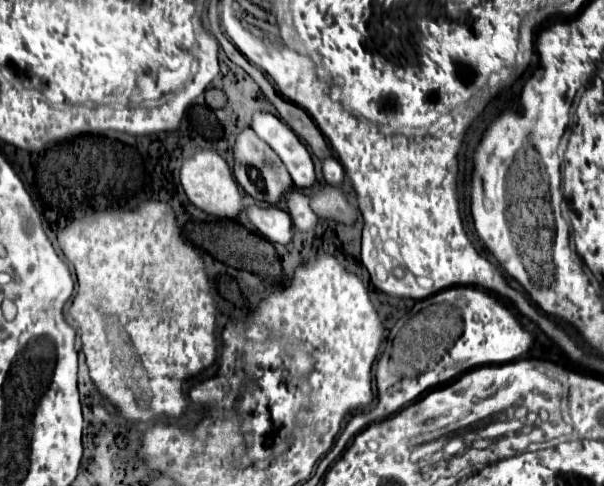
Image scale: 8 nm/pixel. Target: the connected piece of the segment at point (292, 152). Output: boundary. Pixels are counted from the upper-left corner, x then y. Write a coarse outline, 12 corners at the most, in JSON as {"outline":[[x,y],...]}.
{"outline":[[271,113],[251,129],[281,157],[295,187],[315,183],[315,167],[299,137]]}

